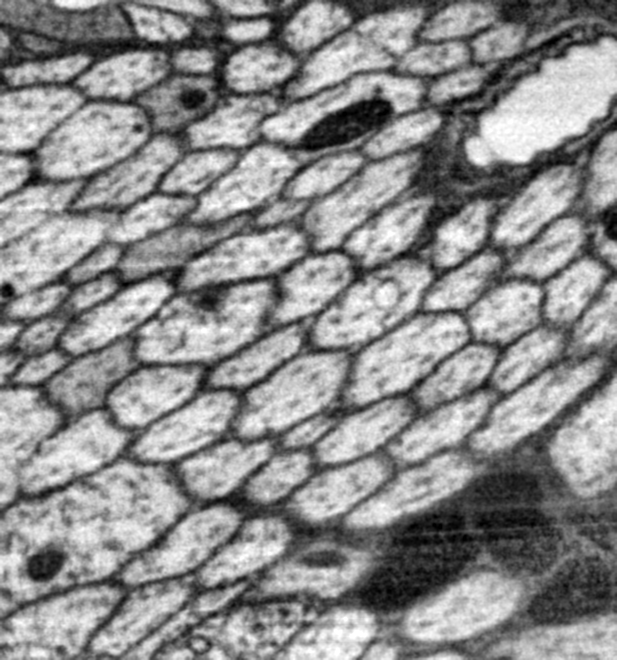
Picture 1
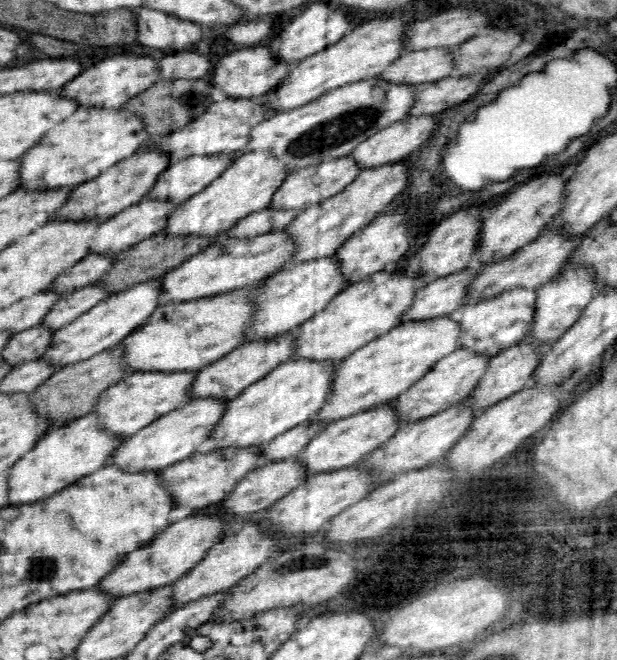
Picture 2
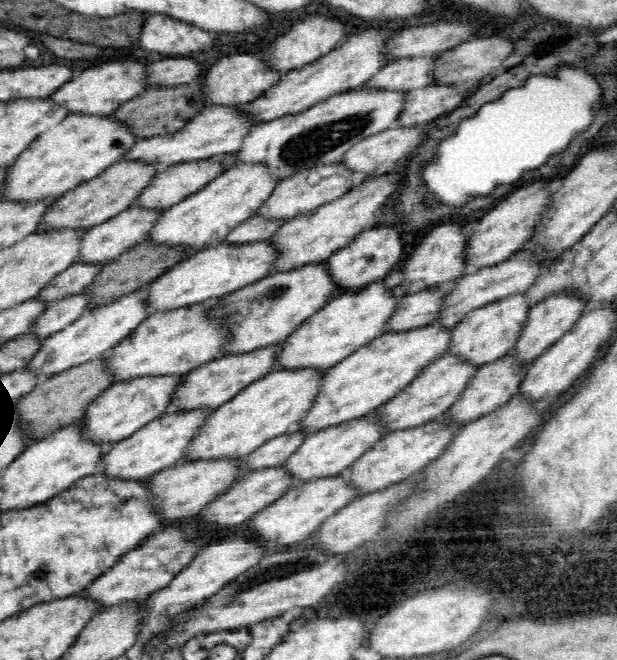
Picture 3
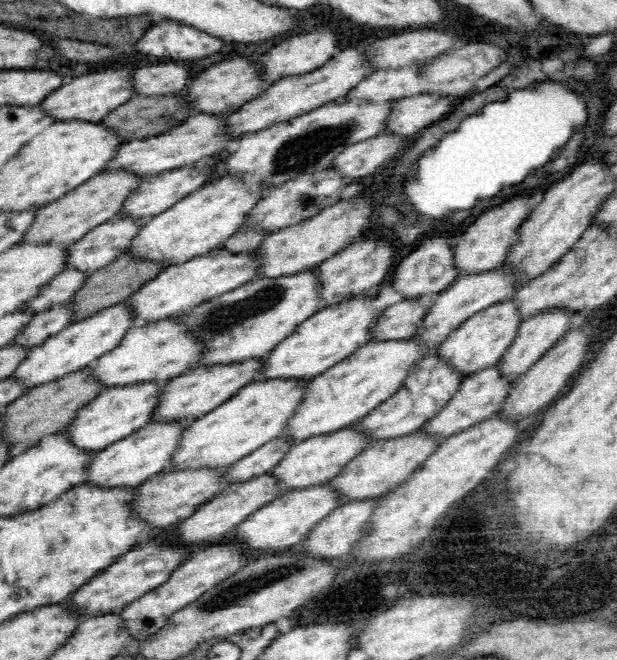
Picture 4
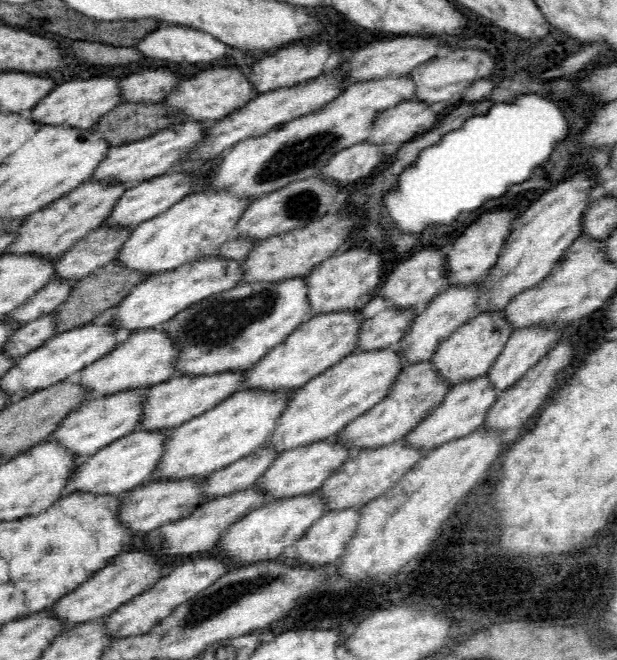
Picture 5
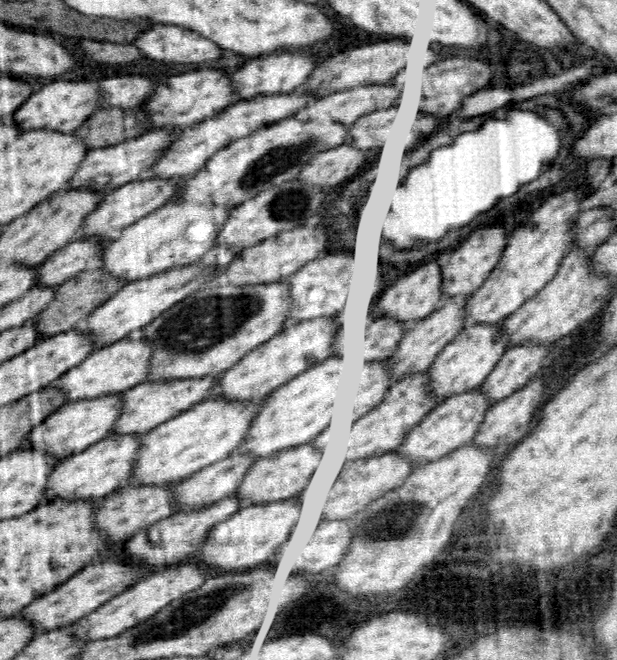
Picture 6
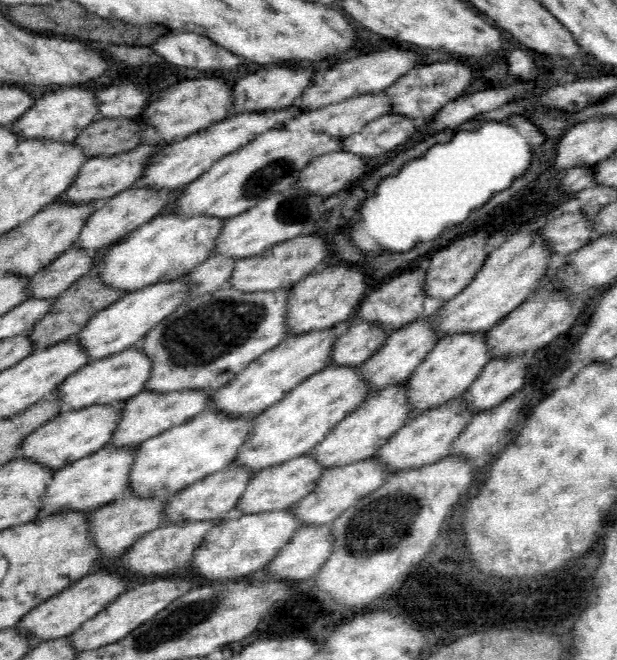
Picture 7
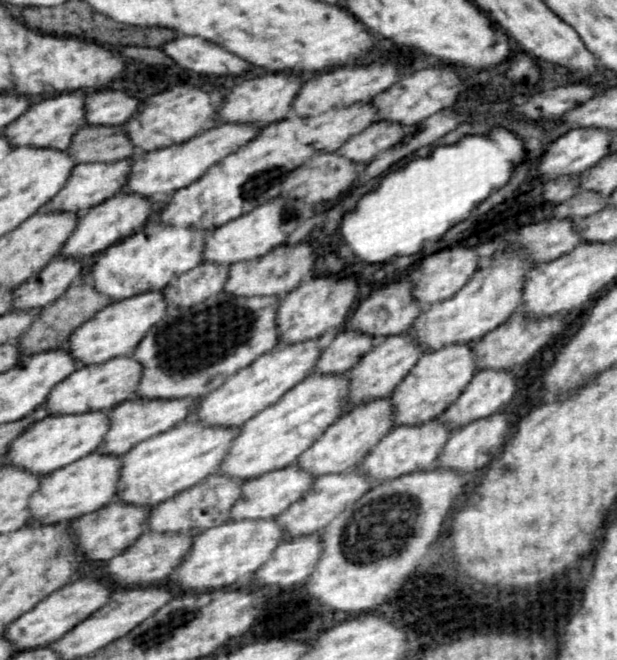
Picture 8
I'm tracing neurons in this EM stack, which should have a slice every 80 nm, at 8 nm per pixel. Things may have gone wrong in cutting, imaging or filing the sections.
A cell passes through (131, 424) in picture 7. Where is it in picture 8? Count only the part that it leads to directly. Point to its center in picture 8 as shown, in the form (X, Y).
(134, 421)

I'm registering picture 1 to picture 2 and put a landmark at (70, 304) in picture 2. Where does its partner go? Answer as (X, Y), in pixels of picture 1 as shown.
(70, 304)

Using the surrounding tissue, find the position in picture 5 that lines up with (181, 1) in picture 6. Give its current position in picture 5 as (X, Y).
(192, 4)

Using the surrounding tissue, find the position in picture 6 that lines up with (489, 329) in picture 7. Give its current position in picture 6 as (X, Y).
(495, 331)

